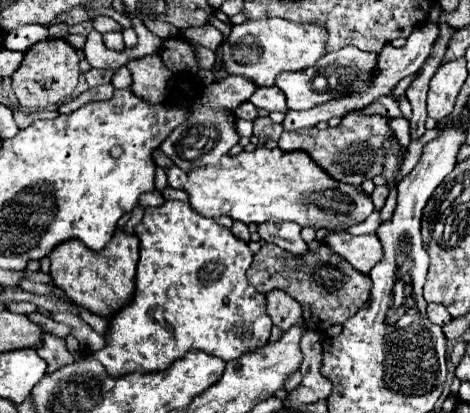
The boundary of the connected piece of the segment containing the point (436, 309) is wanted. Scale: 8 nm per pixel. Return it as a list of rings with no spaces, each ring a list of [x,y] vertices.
[[[428,304],[428,318],[438,326],[446,326],[448,322],[452,322],[452,316],[448,316],[448,310],[442,304]]]

